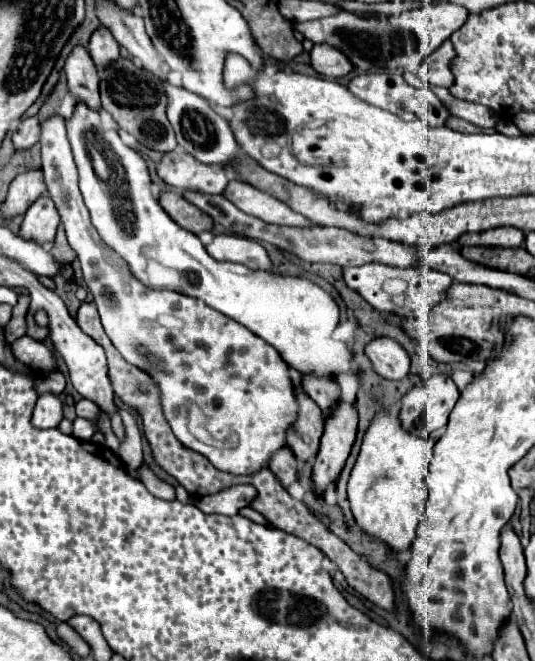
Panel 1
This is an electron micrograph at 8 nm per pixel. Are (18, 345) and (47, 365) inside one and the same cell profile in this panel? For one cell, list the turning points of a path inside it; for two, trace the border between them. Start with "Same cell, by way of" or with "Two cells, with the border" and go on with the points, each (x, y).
Same cell, by way of (46, 362)

